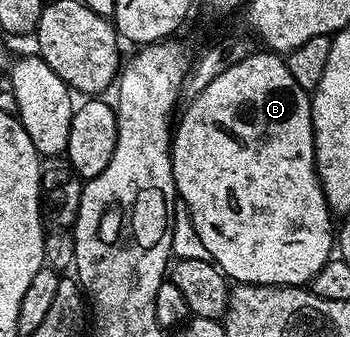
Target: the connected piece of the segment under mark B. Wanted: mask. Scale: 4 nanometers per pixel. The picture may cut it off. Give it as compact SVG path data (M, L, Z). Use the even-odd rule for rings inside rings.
M271 51L264 53L249 52L238 63L226 67L206 91L191 98L184 115L179 116L172 135L172 174L176 184L179 200L188 208L190 219L194 223L194 231L198 231L198 239L206 247L209 258L217 269L236 285L282 285L285 287L304 287L319 275L324 264L334 253L334 214L328 208L324 198L324 187L316 173L316 148L314 147L314 131L312 130L312 98L309 90L298 87L294 75L290 75L287 60Z

